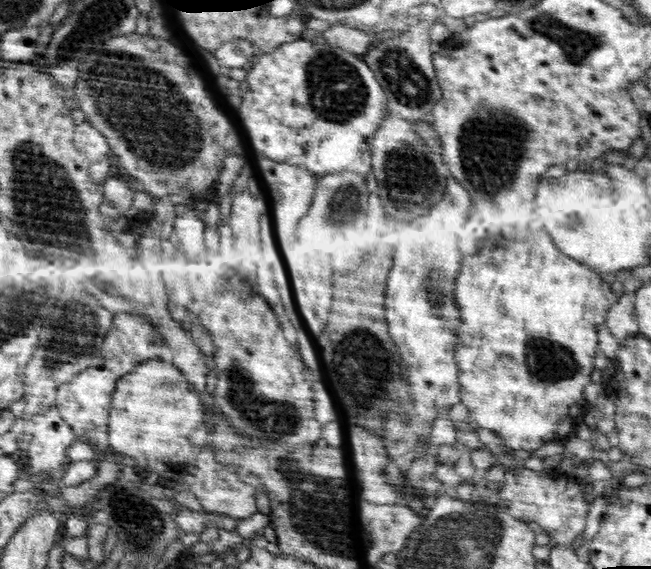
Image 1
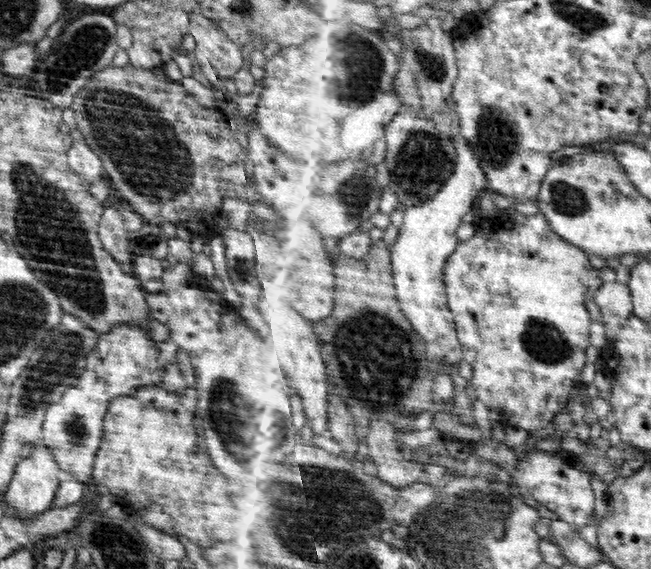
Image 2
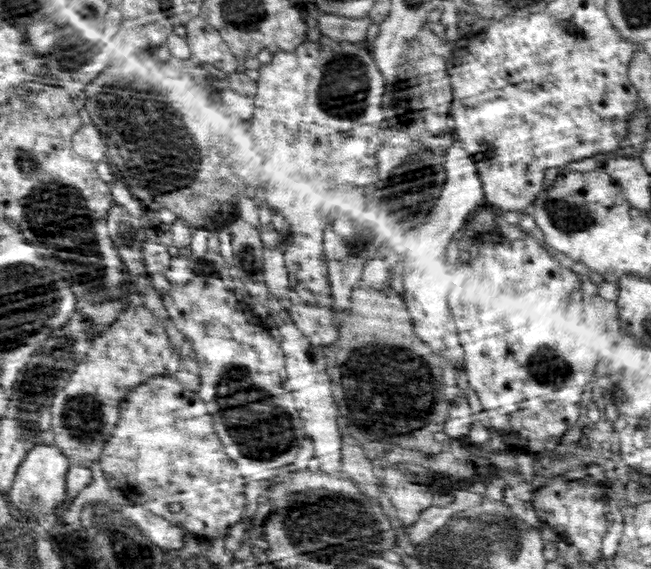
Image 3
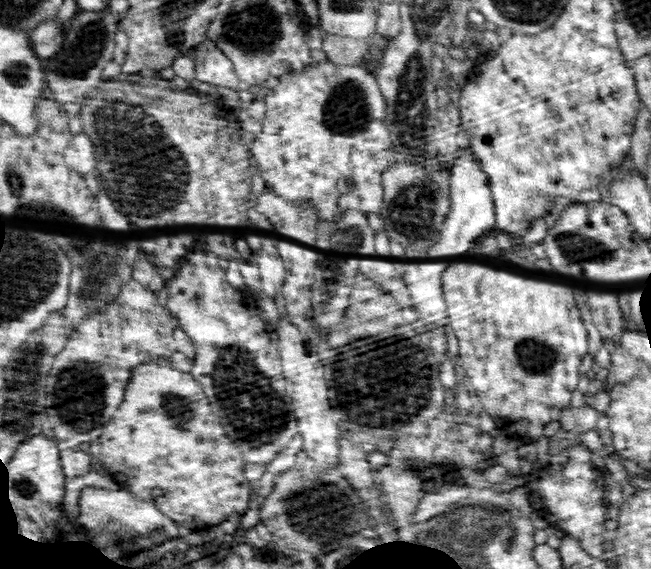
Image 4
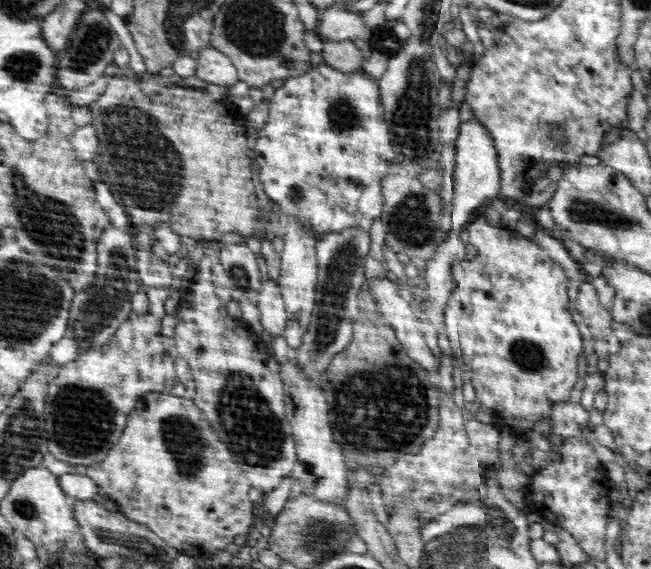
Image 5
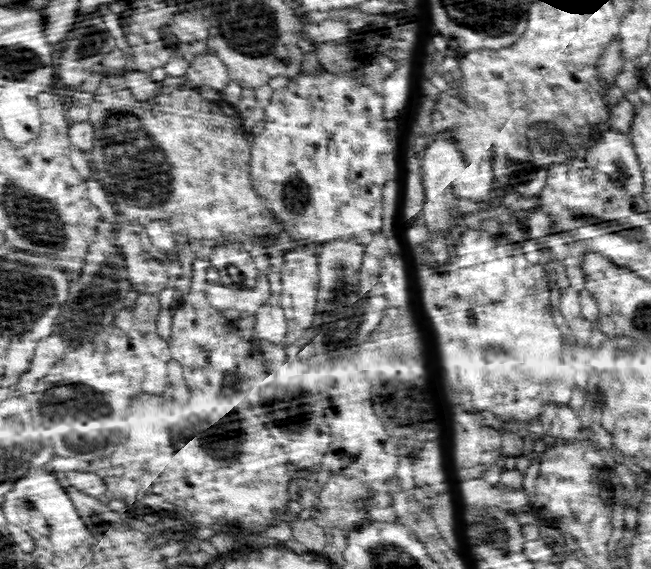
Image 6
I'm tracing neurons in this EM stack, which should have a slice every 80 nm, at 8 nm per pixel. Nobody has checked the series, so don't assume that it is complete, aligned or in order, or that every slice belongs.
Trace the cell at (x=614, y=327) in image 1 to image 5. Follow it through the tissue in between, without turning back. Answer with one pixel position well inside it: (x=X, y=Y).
(x=598, y=319)

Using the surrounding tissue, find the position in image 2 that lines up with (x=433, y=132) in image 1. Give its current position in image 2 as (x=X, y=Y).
(x=449, y=110)

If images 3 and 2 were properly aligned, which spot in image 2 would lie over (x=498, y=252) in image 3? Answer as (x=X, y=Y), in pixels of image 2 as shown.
(x=505, y=238)

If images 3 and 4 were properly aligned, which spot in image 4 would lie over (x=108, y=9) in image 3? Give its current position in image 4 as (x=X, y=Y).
(x=115, y=27)

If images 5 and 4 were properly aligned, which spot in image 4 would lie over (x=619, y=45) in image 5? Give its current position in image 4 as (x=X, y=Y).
(x=620, y=64)

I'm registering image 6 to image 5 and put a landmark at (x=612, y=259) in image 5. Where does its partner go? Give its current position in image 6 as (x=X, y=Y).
(x=602, y=262)

